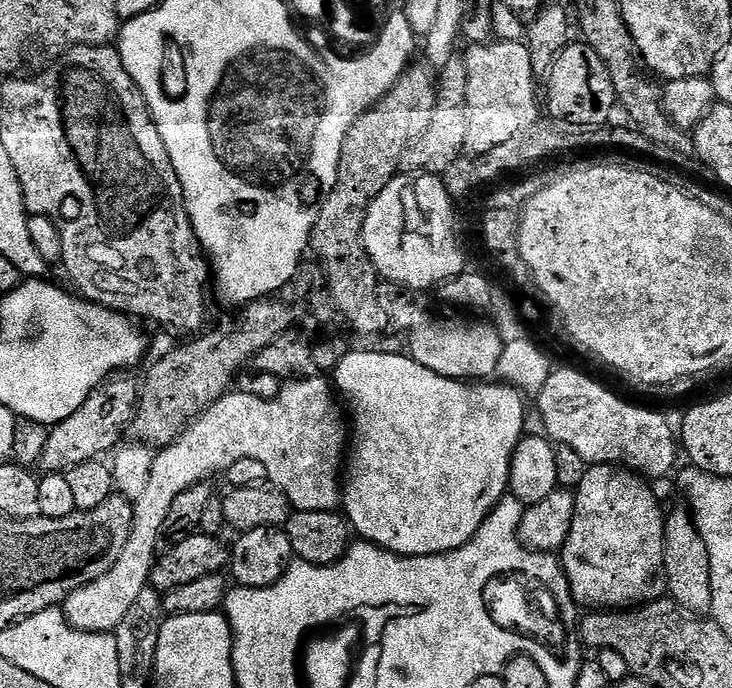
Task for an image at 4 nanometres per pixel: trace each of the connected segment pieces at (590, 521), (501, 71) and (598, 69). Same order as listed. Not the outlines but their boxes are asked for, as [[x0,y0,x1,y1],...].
[[562,464,666,610],[463,40,542,156],[546,42,618,126]]

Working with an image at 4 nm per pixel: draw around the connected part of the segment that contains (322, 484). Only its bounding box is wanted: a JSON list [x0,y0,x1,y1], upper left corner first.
[62,376,350,633]

